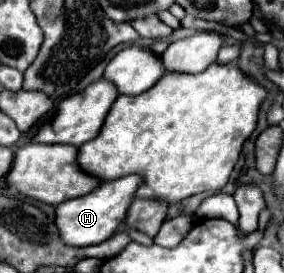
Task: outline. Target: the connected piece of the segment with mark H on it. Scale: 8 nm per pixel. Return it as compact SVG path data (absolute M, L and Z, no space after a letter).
M130 174L130 176L124 176L124 178L112 180L112 182L102 182L90 194L58 204L54 224L58 226L58 234L60 234L62 242L66 242L66 246L76 246L78 248L78 246L100 244L106 238L110 238L118 230L120 222L124 220L126 210L132 202L132 196L134 196L140 180L142 180L140 176Z

